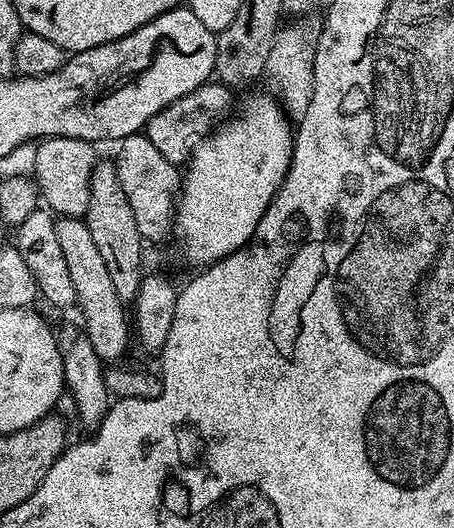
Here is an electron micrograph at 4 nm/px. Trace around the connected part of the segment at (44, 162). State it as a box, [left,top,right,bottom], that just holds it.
[31,137,97,218]

